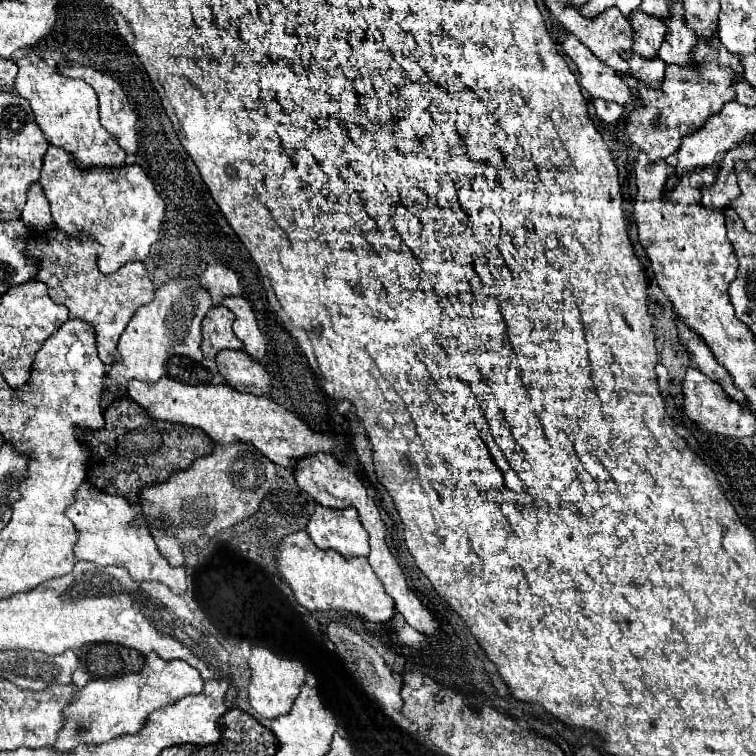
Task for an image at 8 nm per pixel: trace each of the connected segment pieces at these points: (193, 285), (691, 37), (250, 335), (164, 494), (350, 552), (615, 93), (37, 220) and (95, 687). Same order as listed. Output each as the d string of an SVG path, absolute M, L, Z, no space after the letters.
M199 276L175 278L165 282L155 290L153 302L141 306L129 320L117 344L117 350L123 356L123 360L109 368L109 376L119 384L127 384L131 378L155 382L165 374L165 362L171 356L189 356L191 360L201 362L203 352L199 348L201 344L199 326L211 308L213 300L209 298L209 292L199 284Z
M681 2L671 8L671 18L667 18L665 24L667 24L669 32L659 50L659 58L665 64L697 66L697 62L693 62L693 46L697 44L697 36L683 22L683 4Z
M225 298L225 302L221 302L223 306L227 306L233 314L235 314L235 322L233 322L233 332L235 336L243 342L243 348L247 354L251 354L255 360L265 358L265 338L257 326L257 318L251 310L251 306L247 304L245 298Z
M235 442L215 446L211 456L197 458L187 470L175 472L167 482L149 486L141 494L141 510L147 516L163 516L167 520L169 530L153 528L151 534L167 562L183 566L185 558L181 554L181 546L185 542L195 542L203 548L205 540L213 538L215 532L253 516L259 510L261 500L269 494L275 478L275 462L265 458L253 444Z
M315 506L315 514L307 524L307 534L319 548L331 548L345 558L369 556L367 530L353 506L345 510Z
M565 34L563 52L577 64L579 84L589 92L591 98L603 98L607 102L617 102L621 106L633 104L637 106L637 98L631 94L621 76L605 66L587 46L583 46L575 36Z
M37 182L33 186L29 186L27 204L23 208L21 220L25 222L25 226L35 228L35 230L47 230L53 224L53 218L49 212L49 200L45 198L45 194L41 192L41 186Z
M151 652L145 656L145 664L139 674L109 680L89 680L85 686L75 690L73 702L63 712L63 728L59 730L55 750L69 752L79 744L105 744L117 736L135 734L145 726L153 710L169 706L189 694L199 694L201 690L203 680L193 666L183 660L163 660Z

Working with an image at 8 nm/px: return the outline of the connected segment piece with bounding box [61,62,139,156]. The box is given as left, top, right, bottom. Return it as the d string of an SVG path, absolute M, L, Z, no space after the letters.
M71 62L69 66L63 66L61 72L63 72L65 76L69 74L71 78L83 78L85 82L89 82L89 84L95 88L95 92L97 92L97 96L99 96L101 126L103 126L113 138L117 138L117 144L119 144L129 156L135 156L135 154L137 154L137 146L139 146L137 128L135 128L137 116L135 116L135 112L133 112L133 108L131 108L131 104L129 104L129 100L127 100L125 90L123 90L109 74L97 72L97 70L93 70L91 66L83 66L83 64L77 64L77 62Z

